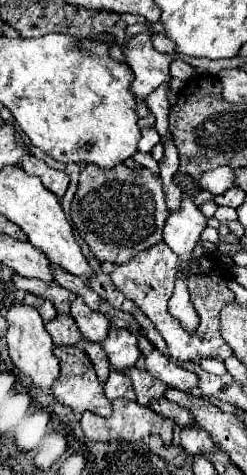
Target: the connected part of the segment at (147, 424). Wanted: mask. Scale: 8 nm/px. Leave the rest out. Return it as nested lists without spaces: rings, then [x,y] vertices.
[[[114,399],[112,401],[112,417],[104,419],[98,417],[94,413],[82,413],[82,431],[90,441],[116,441],[116,439],[124,439],[124,441],[140,441],[148,435],[160,435],[164,445],[172,443],[172,429],[174,423],[170,419],[164,419],[162,415],[156,415],[150,407],[144,407],[136,401],[126,401],[126,399]]]

